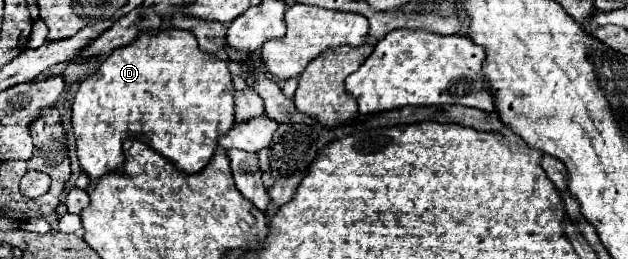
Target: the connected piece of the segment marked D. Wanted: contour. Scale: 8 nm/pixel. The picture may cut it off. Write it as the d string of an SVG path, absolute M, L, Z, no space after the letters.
M166 29L158 35L140 35L130 45L116 49L100 69L82 81L72 103L72 125L76 135L78 163L90 177L102 177L124 165L124 139L134 137L166 157L184 175L200 173L218 147L218 139L234 125L234 85L228 65L210 53L198 49L190 31Z

